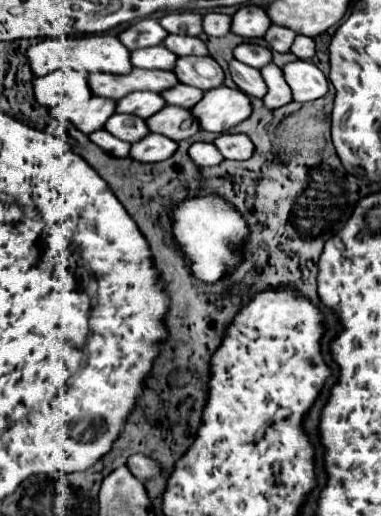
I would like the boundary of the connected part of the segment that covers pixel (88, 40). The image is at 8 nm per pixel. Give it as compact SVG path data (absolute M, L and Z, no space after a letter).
M93 34L93 36L79 36L79 38L47 38L27 48L25 52L29 68L33 76L45 76L59 68L73 68L83 72L109 72L109 74L125 74L131 72L129 56L131 52L119 42L117 36L111 34Z

